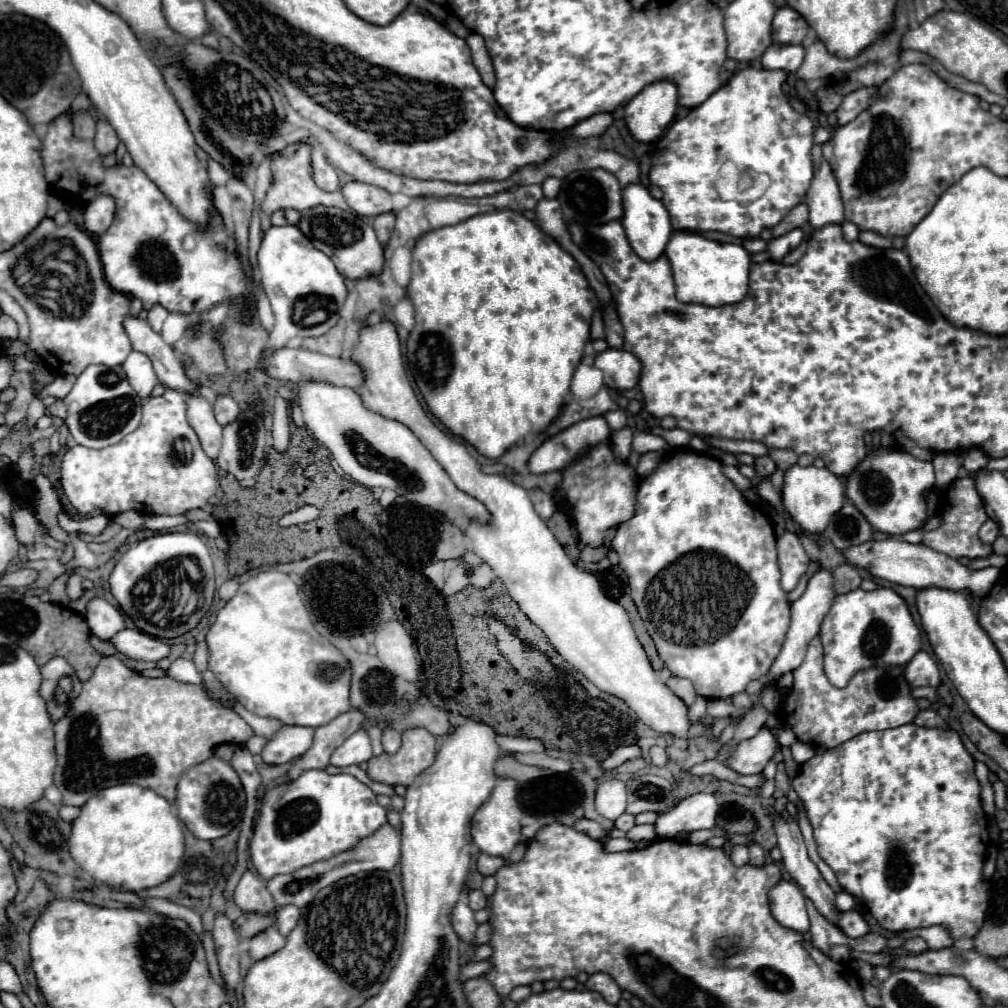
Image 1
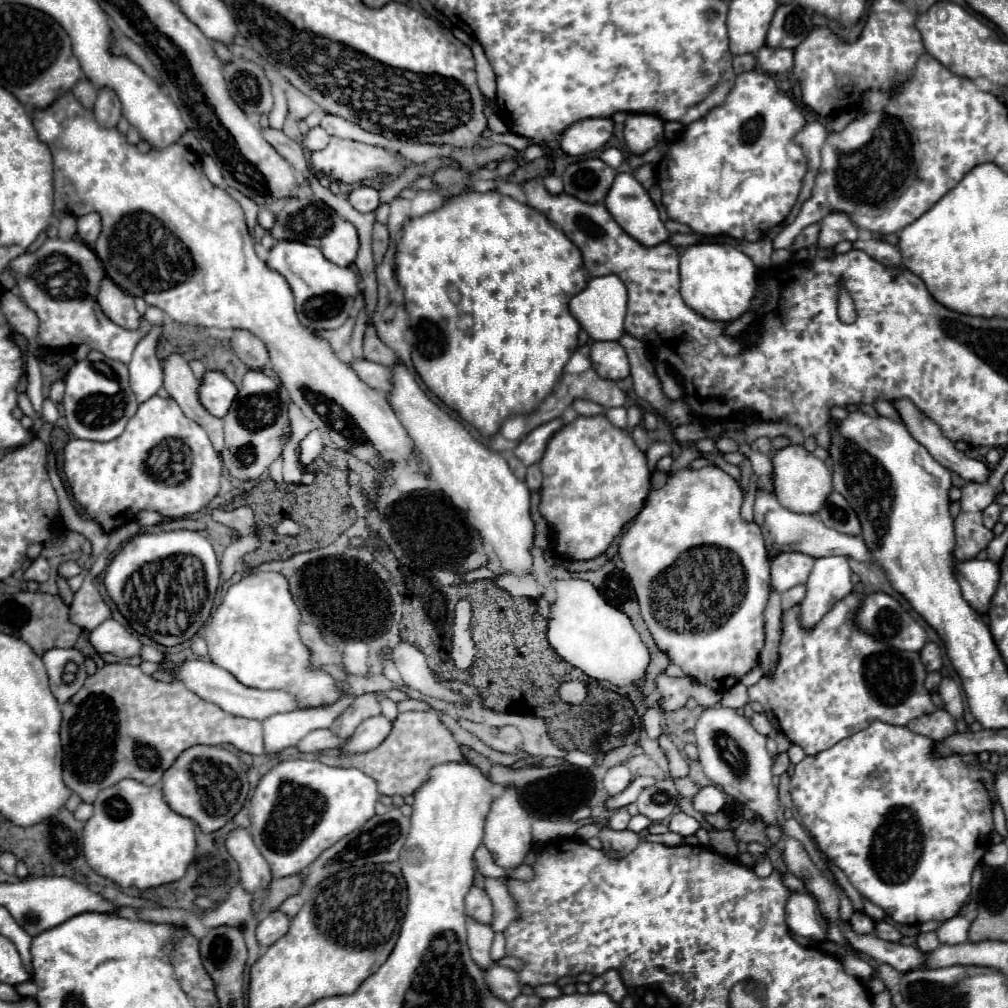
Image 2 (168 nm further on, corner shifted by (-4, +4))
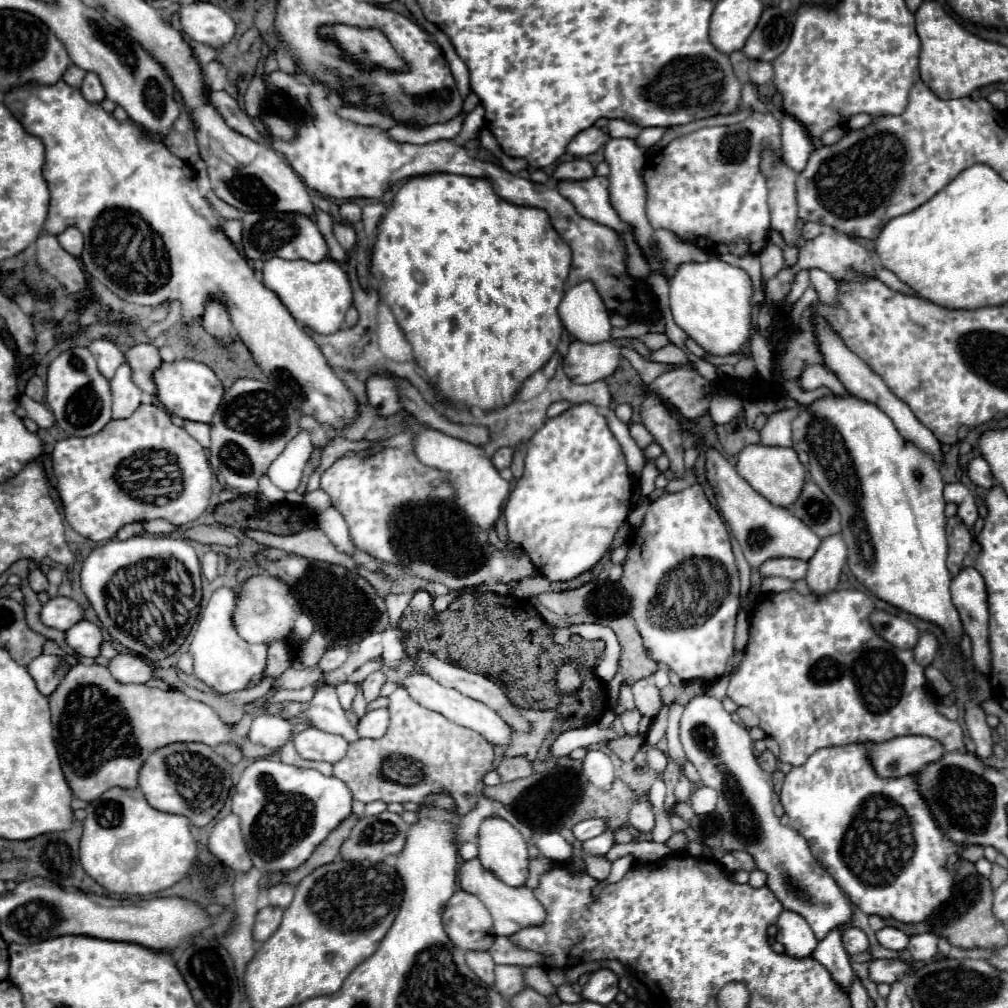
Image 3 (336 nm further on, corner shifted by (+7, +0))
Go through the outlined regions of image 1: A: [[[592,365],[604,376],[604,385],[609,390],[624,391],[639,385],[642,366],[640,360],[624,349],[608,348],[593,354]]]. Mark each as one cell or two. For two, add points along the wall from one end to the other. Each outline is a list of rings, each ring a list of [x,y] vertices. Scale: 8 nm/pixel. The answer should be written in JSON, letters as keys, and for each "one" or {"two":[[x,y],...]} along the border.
{"A":"one"}

